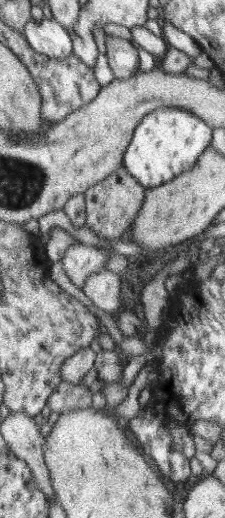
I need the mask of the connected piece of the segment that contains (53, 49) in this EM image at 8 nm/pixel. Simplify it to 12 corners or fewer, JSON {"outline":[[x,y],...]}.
{"outline":[[32,19],[23,36],[41,55],[72,54],[70,34],[54,19]]}

